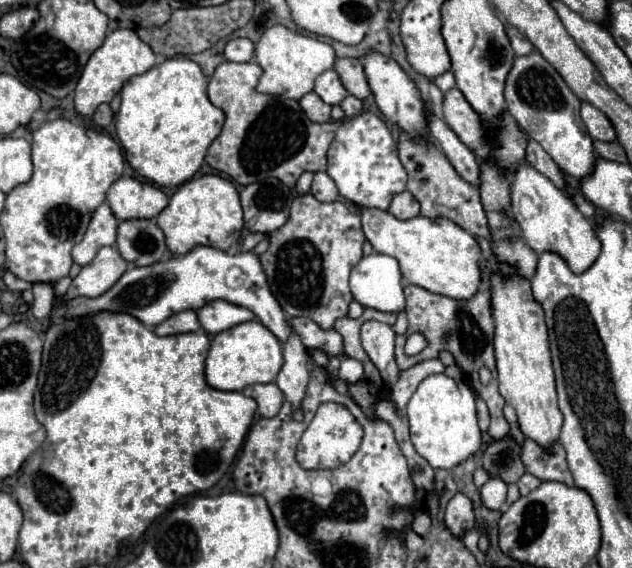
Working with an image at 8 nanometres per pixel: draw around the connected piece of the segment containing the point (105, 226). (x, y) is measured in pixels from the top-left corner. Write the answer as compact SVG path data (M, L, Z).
M103 202L93 212L83 240L73 248L73 260L79 266L89 264L95 258L95 254L99 252L99 248L113 246L115 238L117 238L117 220L115 220L111 208L107 208L107 202Z

